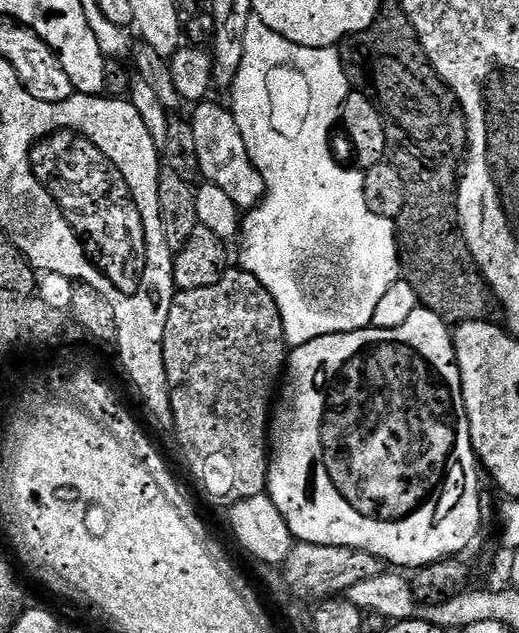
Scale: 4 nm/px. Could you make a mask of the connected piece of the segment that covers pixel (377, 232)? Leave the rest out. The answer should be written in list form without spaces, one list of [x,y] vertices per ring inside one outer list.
[[[257,18],[251,19],[249,30],[245,30],[245,58],[241,58],[241,70],[237,70],[235,85],[229,90],[229,96],[231,96],[229,107],[231,113],[235,115],[237,130],[241,130],[241,138],[245,138],[245,150],[249,150],[249,158],[253,166],[257,166],[267,191],[258,208],[250,209],[242,221],[243,261],[241,261],[241,267],[243,271],[254,274],[257,282],[261,282],[261,286],[265,286],[265,290],[273,294],[273,302],[277,302],[277,310],[285,326],[285,338],[291,348],[305,346],[305,342],[313,342],[313,338],[370,328],[373,310],[377,310],[381,298],[389,291],[389,286],[393,286],[401,278],[401,260],[399,264],[401,245],[397,239],[397,228],[395,230],[396,221],[381,218],[381,214],[373,214],[373,210],[369,210],[369,202],[365,202],[363,193],[363,172],[359,170],[350,172],[349,169],[342,168],[335,161],[334,154],[331,153],[331,127],[334,124],[336,127],[340,123],[343,103],[347,100],[348,91],[349,85],[343,69],[343,60],[335,48],[297,46],[289,42],[289,38],[269,30],[265,22]]]

